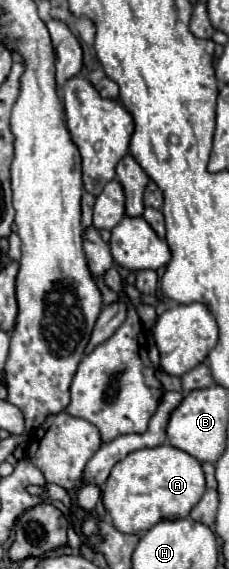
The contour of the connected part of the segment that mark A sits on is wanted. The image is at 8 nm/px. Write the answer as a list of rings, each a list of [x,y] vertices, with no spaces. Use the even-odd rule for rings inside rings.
[[[160,445],[154,449],[138,449],[118,461],[104,485],[102,501],[116,529],[122,533],[142,533],[162,519],[188,517],[204,489],[202,463],[182,449]]]

